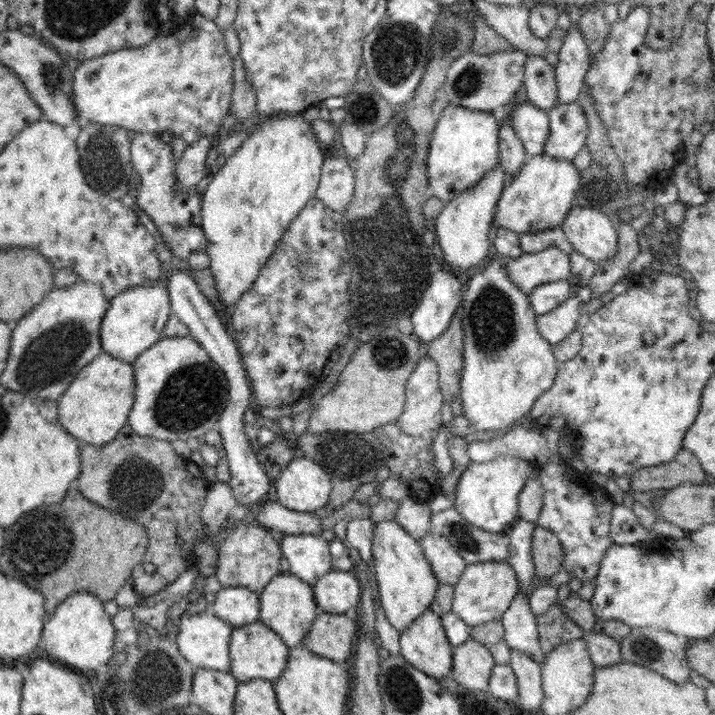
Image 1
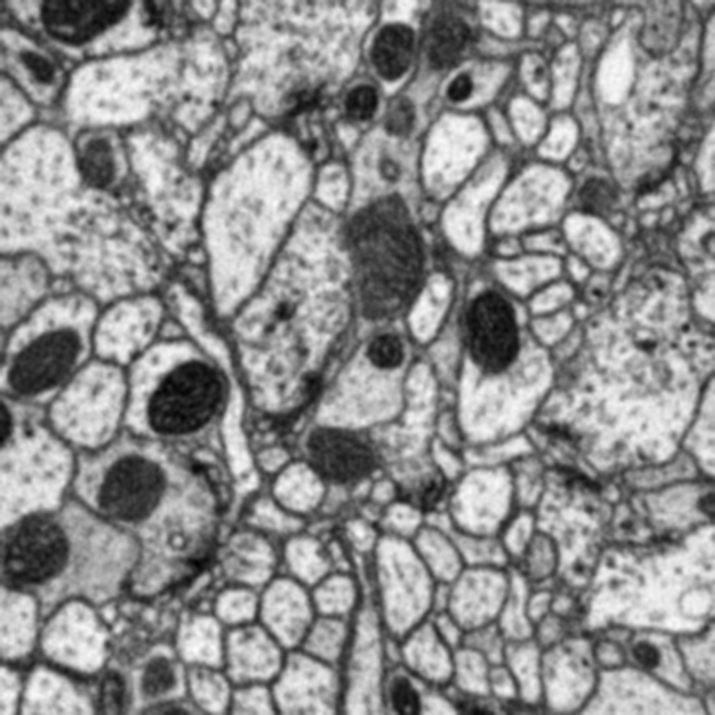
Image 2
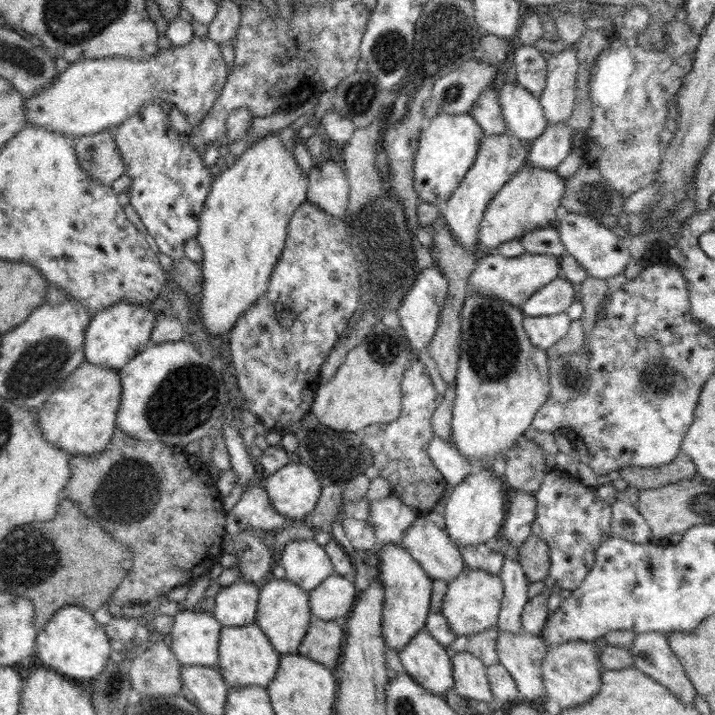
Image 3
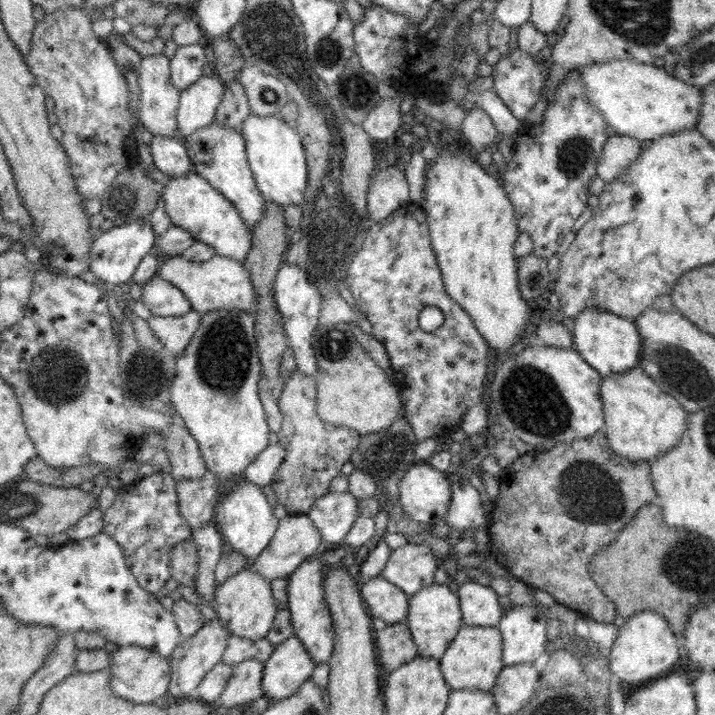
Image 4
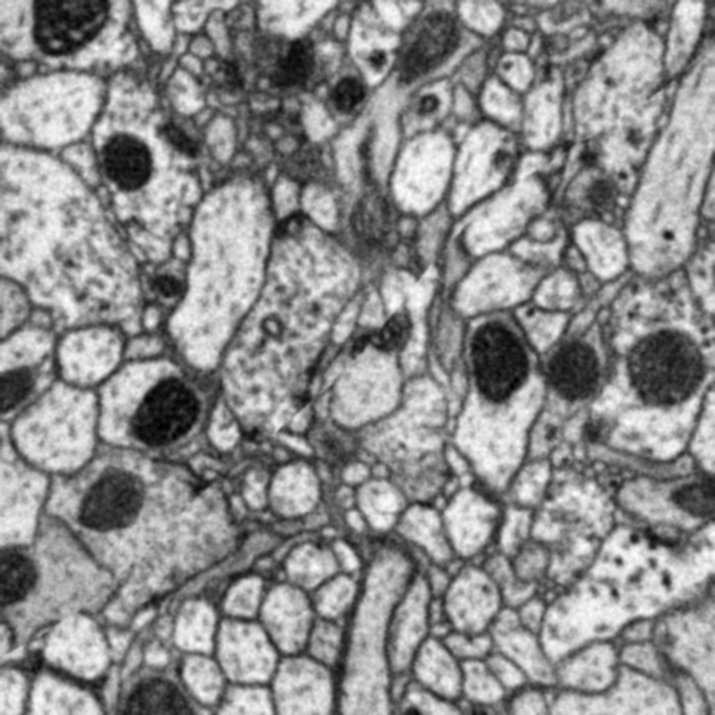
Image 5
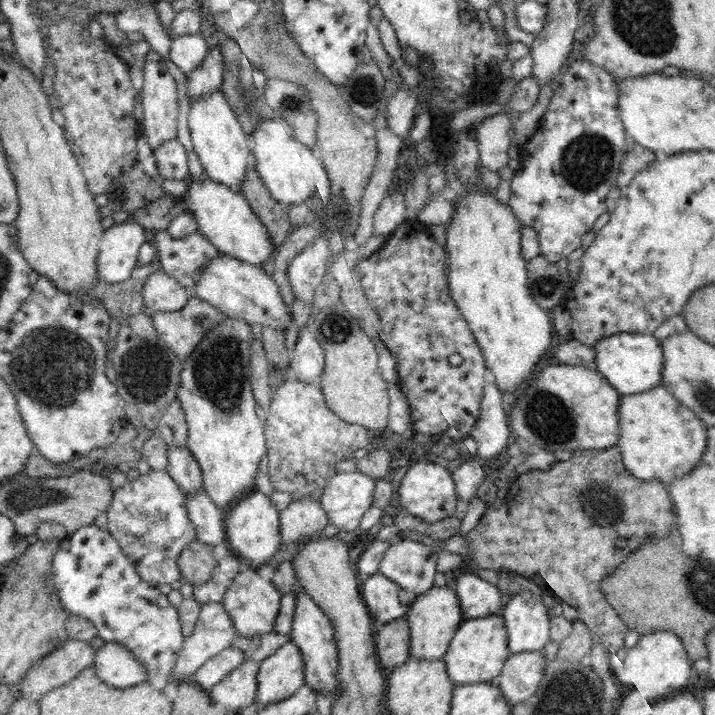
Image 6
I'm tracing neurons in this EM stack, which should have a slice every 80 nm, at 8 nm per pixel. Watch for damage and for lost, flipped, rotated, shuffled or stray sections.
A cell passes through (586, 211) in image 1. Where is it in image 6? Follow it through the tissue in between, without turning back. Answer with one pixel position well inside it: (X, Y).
(118, 247)

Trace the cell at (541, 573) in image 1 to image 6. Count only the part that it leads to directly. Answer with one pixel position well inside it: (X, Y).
(195, 564)

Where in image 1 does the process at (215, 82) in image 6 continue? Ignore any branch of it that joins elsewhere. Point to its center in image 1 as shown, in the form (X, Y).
(532, 126)

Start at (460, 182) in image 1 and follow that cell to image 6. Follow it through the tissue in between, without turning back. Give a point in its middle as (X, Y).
(285, 160)

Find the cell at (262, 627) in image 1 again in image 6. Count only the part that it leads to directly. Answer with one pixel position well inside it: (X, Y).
(478, 649)

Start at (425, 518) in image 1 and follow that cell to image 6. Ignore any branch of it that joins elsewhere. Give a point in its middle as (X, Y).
(347, 495)

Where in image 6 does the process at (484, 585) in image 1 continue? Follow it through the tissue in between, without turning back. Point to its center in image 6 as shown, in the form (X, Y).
(252, 604)

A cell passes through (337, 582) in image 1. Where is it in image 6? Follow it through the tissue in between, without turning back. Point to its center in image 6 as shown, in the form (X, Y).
(386, 602)

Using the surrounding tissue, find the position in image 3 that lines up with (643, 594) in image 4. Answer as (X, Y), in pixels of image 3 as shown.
(71, 594)

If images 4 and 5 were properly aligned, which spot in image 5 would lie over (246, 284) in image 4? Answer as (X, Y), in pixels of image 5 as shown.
(477, 277)

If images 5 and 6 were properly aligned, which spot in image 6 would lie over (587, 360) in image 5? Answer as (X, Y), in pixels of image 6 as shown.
(131, 358)

